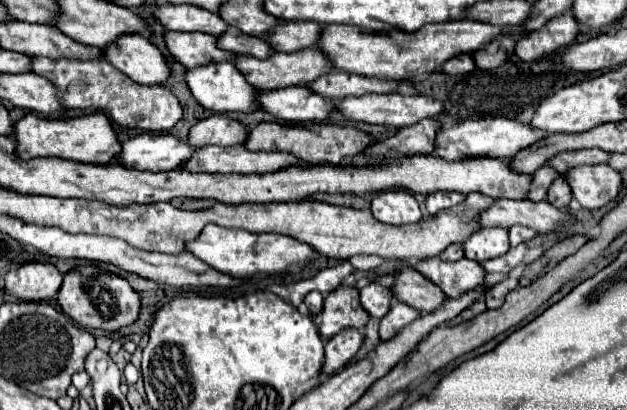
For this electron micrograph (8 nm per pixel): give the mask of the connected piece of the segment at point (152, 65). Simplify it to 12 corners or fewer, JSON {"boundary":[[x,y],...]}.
{"boundary":[[139,34],[119,36],[101,54],[139,84],[163,84],[169,64]]}

